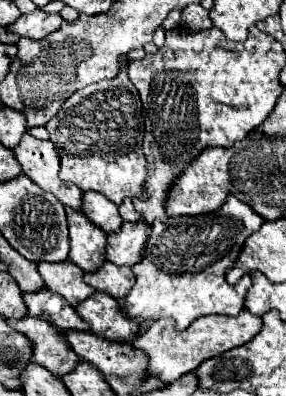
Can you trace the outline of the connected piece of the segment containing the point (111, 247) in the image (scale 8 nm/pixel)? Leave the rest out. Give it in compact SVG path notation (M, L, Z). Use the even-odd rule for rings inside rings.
M144 221L122 223L120 231L110 233L106 241L106 259L114 265L136 265L144 257L144 245L150 235L150 225Z

